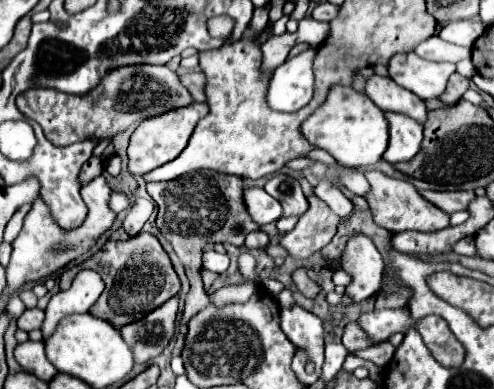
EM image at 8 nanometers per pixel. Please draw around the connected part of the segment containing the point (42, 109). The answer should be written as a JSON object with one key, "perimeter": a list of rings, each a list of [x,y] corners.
{"perimeter":[[[132,64],[128,68],[116,68],[100,84],[88,92],[88,96],[72,96],[66,92],[56,92],[54,88],[30,88],[16,98],[18,110],[30,120],[38,122],[44,136],[54,146],[70,146],[78,140],[104,140],[128,126],[140,124],[148,116],[168,112],[172,108],[188,106],[190,94],[180,84],[178,76],[166,66],[152,64]]]}

